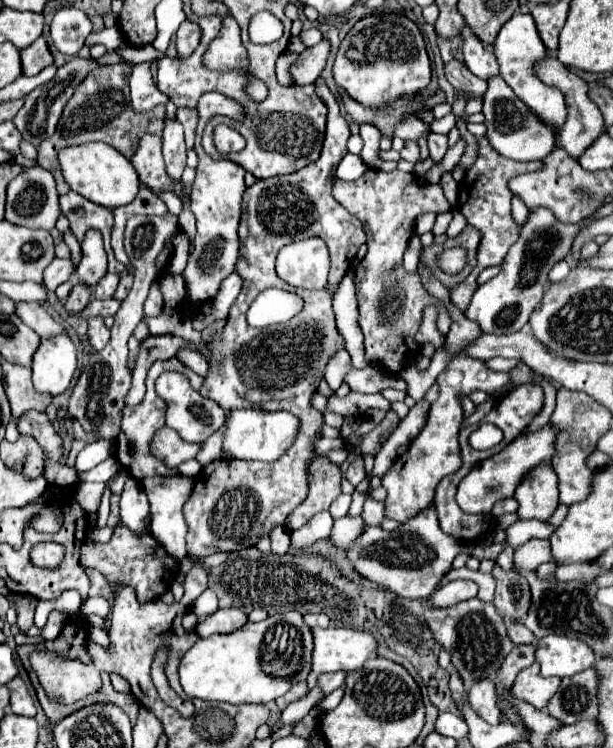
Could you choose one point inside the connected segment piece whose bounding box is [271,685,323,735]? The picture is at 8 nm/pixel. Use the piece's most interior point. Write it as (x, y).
(296, 711)

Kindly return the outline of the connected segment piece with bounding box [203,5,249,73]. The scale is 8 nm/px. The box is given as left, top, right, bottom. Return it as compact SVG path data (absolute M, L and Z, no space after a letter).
M219 5L215 9L217 9L215 13L221 15L223 19L223 27L205 52L203 64L207 69L219 71L219 73L225 73L225 71L243 73L245 69L249 69L247 67L249 61L247 61L247 49L243 47L239 37L239 25L229 15L229 9L225 5Z

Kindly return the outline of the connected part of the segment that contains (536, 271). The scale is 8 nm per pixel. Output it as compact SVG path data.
M537 209L537 213L531 213L529 221L521 229L517 243L511 247L511 251L505 257L503 271L491 281L477 287L465 311L465 317L479 323L483 333L509 335L521 329L529 321L529 315L533 313L533 309L541 303L551 267L569 255L575 235L587 223L589 221L583 221L577 225L561 225L553 217L553 213L549 213L549 209Z

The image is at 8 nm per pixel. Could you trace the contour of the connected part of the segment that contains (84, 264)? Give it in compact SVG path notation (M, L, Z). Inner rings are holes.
M89 229L81 243L81 249L83 249L83 257L77 267L77 279L79 283L93 289L99 283L99 279L105 277L107 273L107 255L103 249L101 233L97 233L95 229Z

